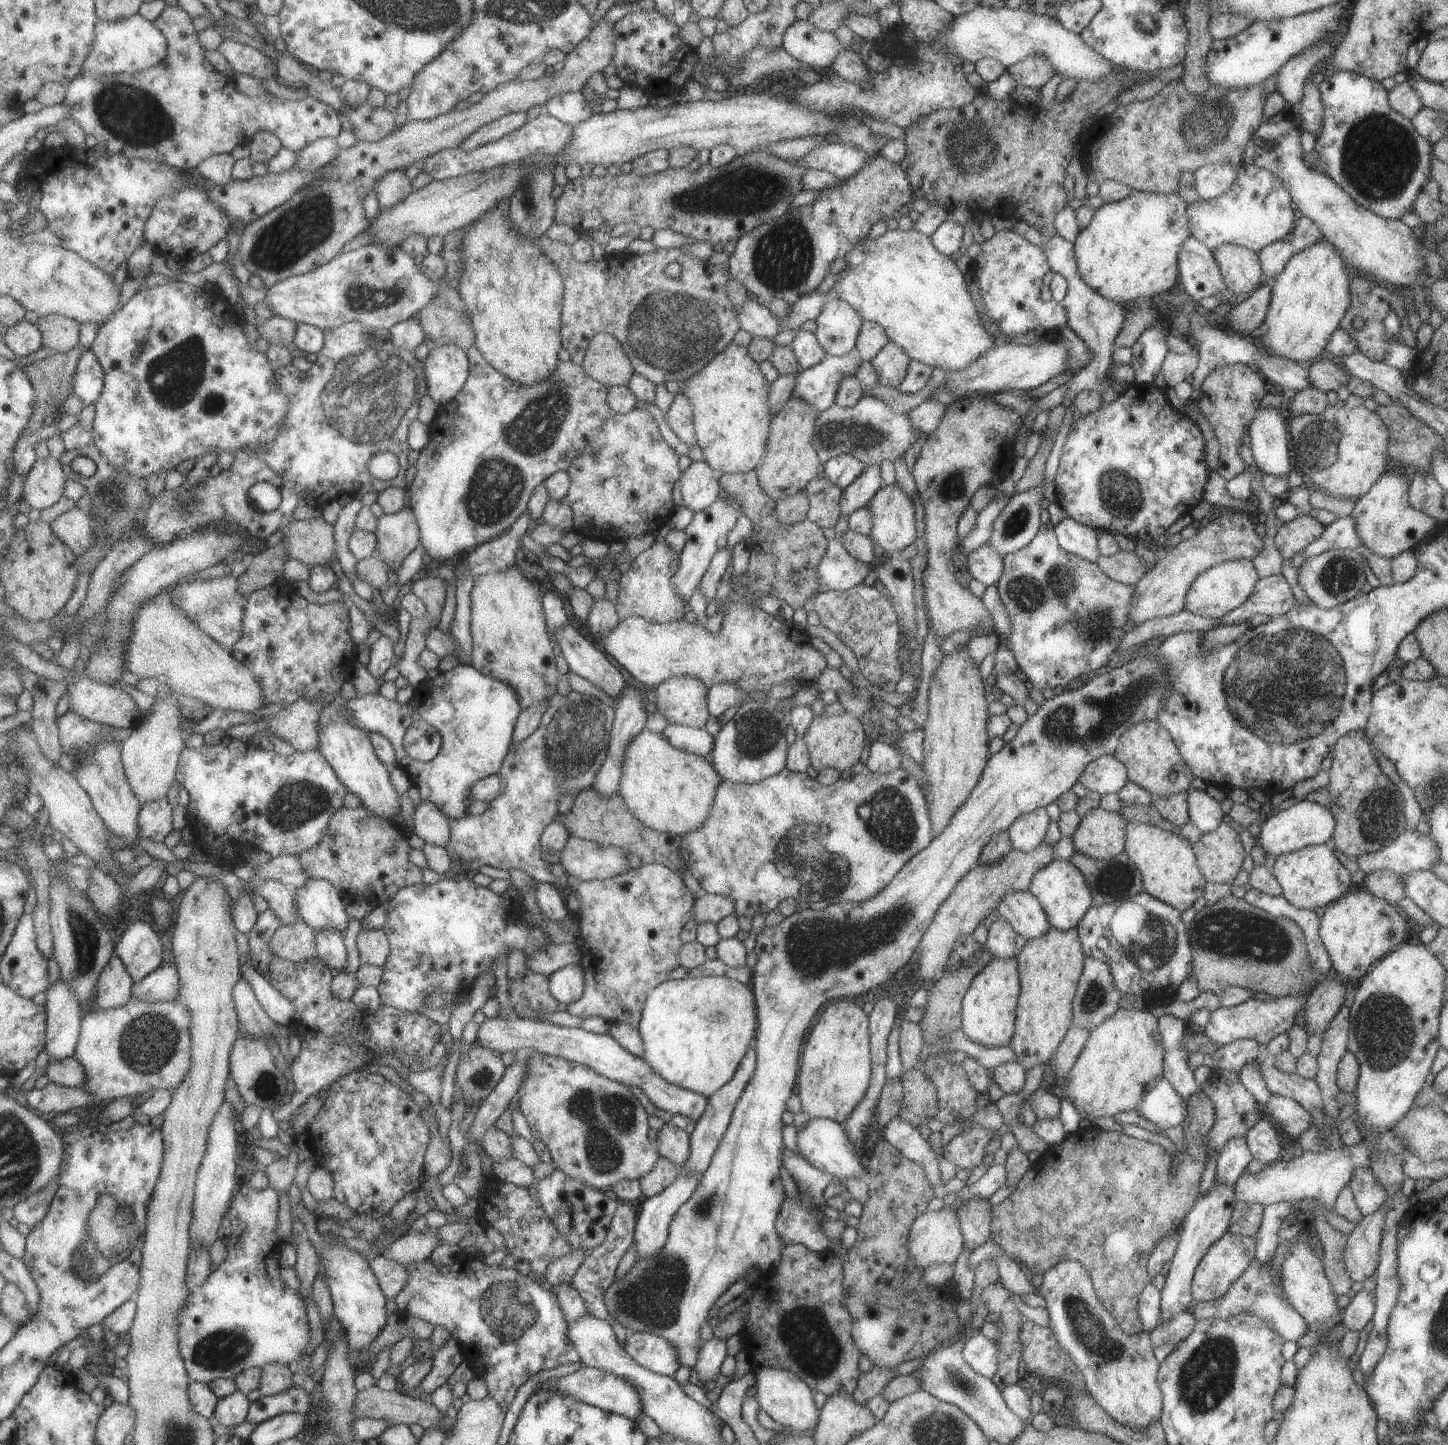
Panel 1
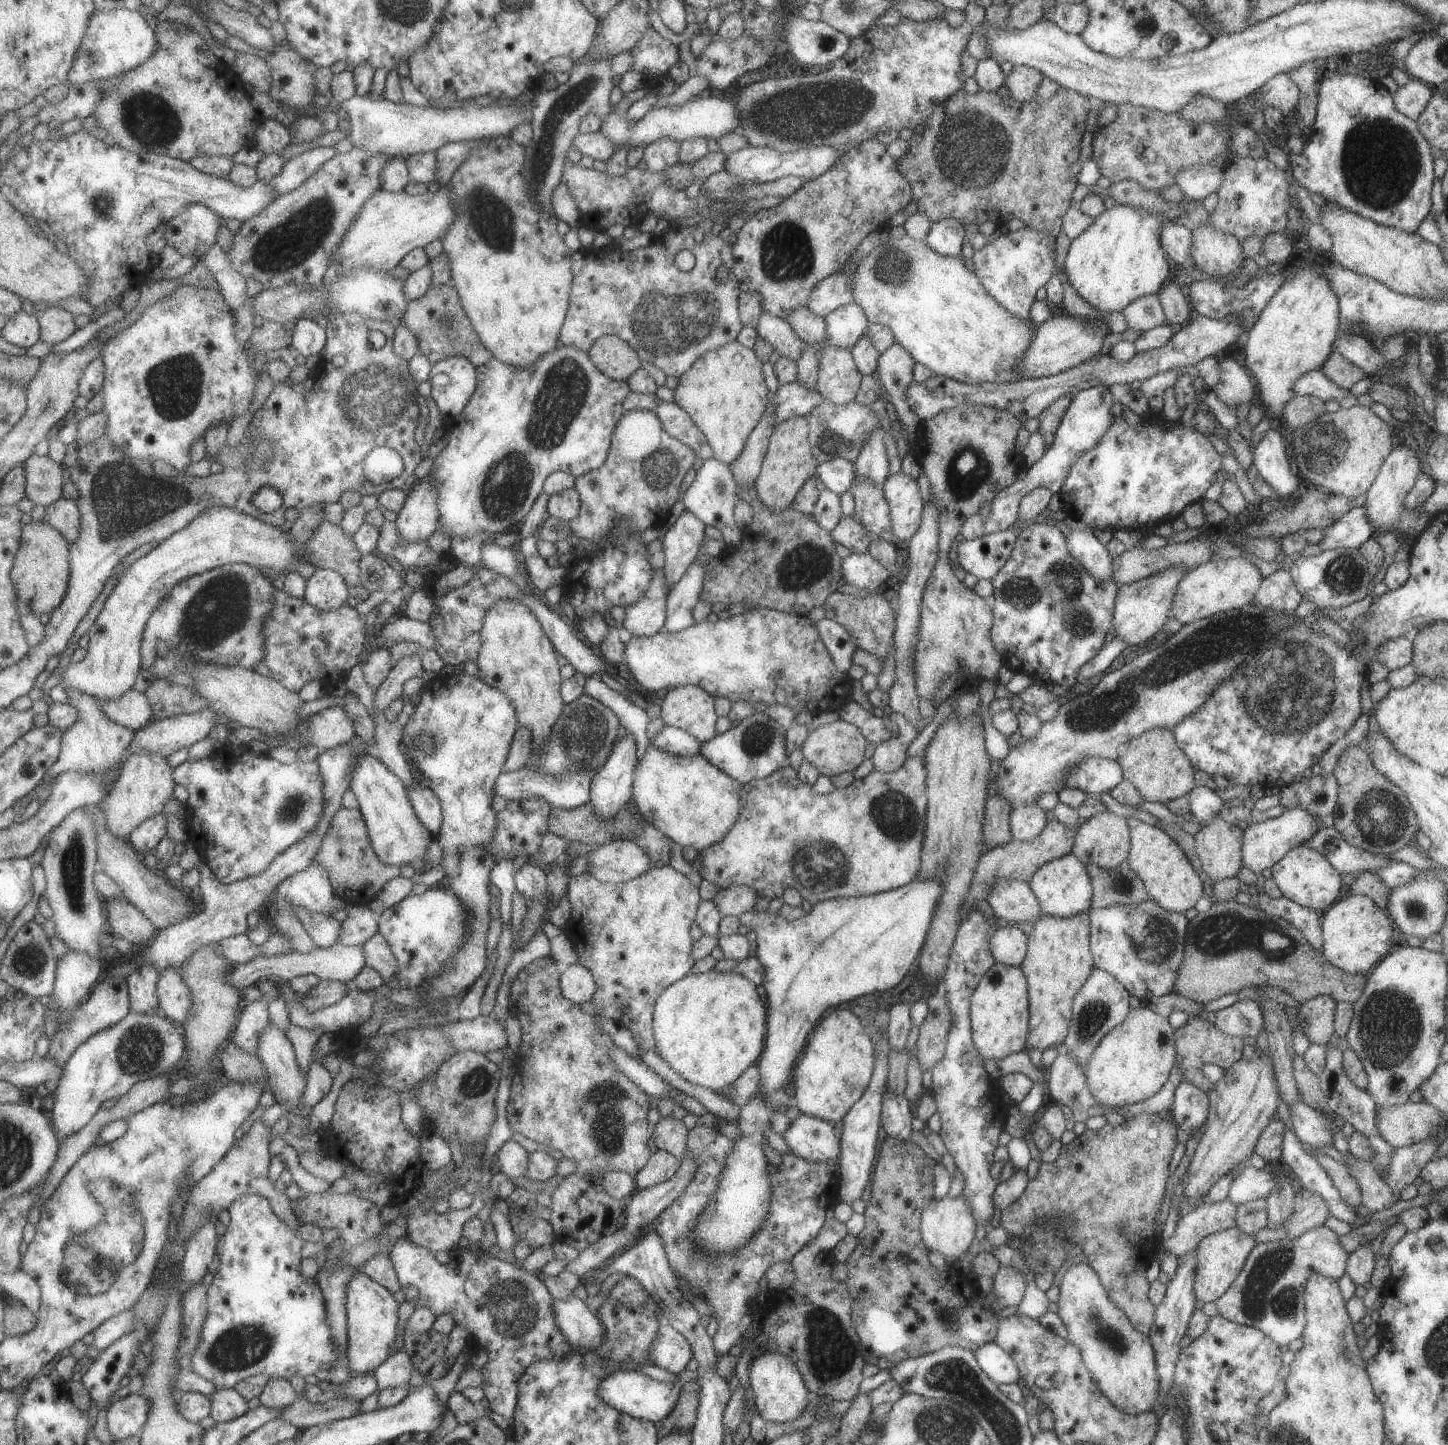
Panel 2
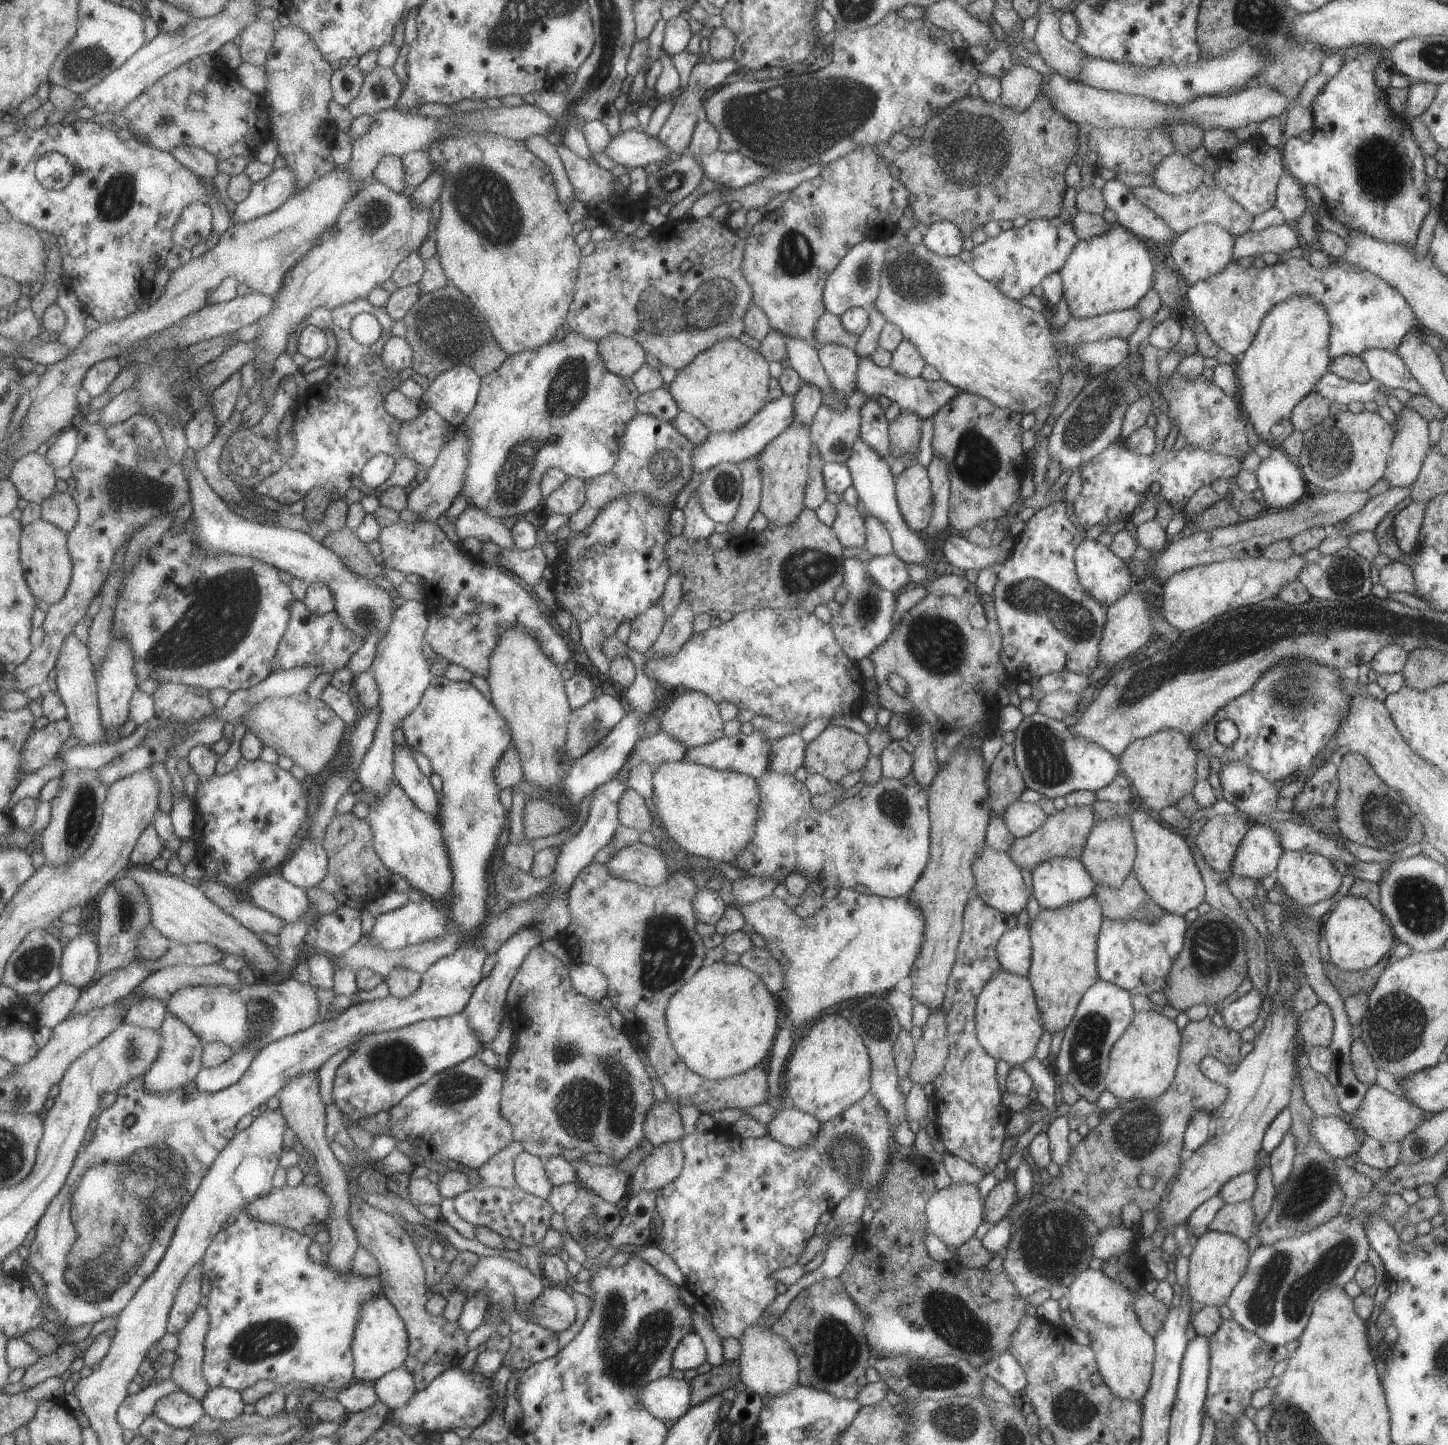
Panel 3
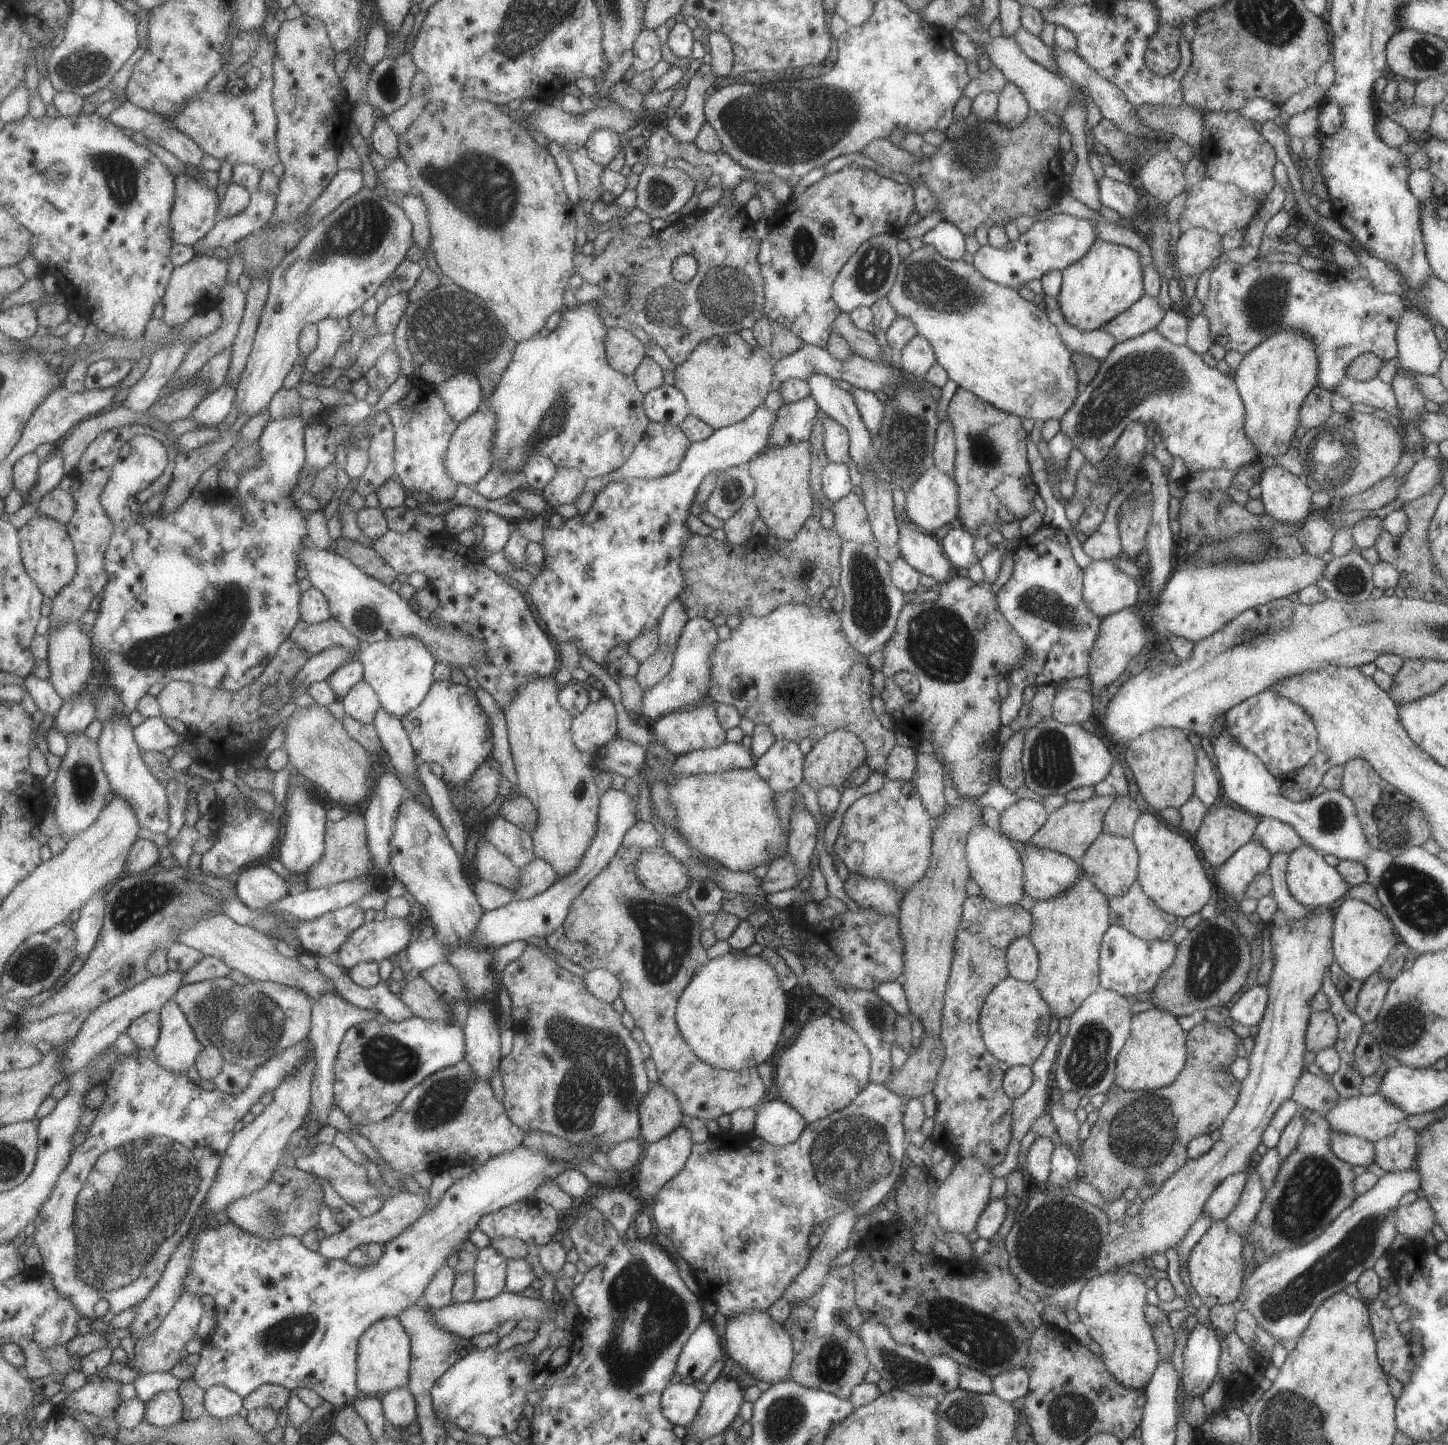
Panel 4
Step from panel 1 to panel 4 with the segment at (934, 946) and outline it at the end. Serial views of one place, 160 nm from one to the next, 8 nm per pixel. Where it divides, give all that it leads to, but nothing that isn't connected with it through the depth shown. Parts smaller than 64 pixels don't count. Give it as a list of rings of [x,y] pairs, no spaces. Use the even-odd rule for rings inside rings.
[[[1093,796],[1089,800],[1083,802],[1066,802],[1064,806],[1055,808],[1048,812],[1045,823],[1027,842],[1024,844],[1031,844],[1031,846],[1037,846],[1037,848],[1043,848],[1045,850],[1051,850],[1051,852],[1057,852],[1064,856],[1069,856],[1072,860],[1075,860],[1077,864],[1080,864],[1083,854],[1087,851],[1087,848],[1091,846],[1091,842],[1102,833],[1102,821],[1107,808],[1111,806],[1111,802],[1115,800],[1116,796]]]

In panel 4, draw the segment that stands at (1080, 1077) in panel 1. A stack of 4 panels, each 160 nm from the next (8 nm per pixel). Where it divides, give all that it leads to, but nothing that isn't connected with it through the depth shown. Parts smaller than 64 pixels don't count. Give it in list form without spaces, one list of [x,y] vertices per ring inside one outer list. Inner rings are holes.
[[[1156,1006],[1131,1017],[1129,1036],[1116,1056],[1113,1085],[1126,1091],[1154,1091],[1171,1084],[1185,1064],[1186,1032],[1177,1019]]]

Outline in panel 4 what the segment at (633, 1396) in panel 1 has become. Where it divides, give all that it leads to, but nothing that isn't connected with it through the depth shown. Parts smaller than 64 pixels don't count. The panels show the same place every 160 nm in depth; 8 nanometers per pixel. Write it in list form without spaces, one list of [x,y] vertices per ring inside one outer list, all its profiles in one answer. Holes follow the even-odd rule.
[[[669,1384],[661,1392],[659,1406],[661,1414],[671,1425],[686,1428],[693,1423],[701,1400],[701,1392],[693,1385]]]

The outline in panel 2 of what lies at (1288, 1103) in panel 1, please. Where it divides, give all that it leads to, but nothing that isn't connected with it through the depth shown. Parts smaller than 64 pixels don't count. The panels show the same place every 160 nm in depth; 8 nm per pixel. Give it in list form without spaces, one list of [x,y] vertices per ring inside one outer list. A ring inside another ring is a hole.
[[[1303,1101],[1288,1106],[1294,1135],[1301,1143],[1312,1147],[1332,1144],[1334,1128],[1330,1120]]]

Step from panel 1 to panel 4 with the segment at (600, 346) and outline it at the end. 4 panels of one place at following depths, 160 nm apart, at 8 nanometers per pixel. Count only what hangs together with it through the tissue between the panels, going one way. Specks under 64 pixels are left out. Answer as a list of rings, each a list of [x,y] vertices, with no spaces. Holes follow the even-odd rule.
[[[606,330],[606,359],[610,368],[623,375],[633,375],[646,356],[644,345],[628,330]]]

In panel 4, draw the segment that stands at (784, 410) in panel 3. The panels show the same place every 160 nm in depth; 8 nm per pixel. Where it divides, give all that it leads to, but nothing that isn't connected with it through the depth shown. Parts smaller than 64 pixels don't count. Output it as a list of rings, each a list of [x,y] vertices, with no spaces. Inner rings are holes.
[[[758,407],[741,422],[712,430],[708,438],[691,443],[676,472],[651,480],[625,478],[609,482],[597,492],[594,503],[585,514],[565,520],[559,530],[554,524],[544,530],[542,546],[545,564],[528,585],[527,595],[547,624],[547,630],[555,642],[561,645],[570,642],[577,647],[580,655],[603,665],[614,646],[621,642],[628,644],[643,630],[658,626],[665,606],[671,604],[678,598],[679,592],[686,588],[679,568],[679,556],[683,552],[685,540],[691,536],[685,520],[690,515],[689,506],[693,503],[696,489],[709,472],[745,466],[761,449],[765,449],[775,418],[777,414],[773,410]]]

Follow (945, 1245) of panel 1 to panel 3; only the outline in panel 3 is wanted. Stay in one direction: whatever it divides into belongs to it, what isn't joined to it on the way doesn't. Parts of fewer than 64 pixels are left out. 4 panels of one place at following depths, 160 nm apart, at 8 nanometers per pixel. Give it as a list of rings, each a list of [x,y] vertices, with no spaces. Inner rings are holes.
[[[952,1183],[947,1188],[937,1189],[925,1202],[926,1228],[947,1246],[961,1246],[967,1242],[979,1225],[981,1225],[983,1204],[976,1184]]]

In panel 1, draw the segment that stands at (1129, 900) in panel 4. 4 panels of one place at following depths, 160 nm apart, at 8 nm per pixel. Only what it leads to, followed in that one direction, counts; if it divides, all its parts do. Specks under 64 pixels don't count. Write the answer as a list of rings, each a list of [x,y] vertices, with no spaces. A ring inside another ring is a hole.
[[[1075,851],[1068,861],[1085,877],[1094,906],[1109,905],[1143,892],[1142,876],[1125,851],[1110,859],[1093,860]]]

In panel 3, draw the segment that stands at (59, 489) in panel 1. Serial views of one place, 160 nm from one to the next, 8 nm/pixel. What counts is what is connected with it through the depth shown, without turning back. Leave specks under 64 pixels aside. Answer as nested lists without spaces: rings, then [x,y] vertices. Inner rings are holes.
[[[36,451],[17,460],[10,480],[13,480],[13,485],[17,486],[17,491],[25,501],[39,505],[55,494],[57,486],[55,468],[45,456],[37,454]]]

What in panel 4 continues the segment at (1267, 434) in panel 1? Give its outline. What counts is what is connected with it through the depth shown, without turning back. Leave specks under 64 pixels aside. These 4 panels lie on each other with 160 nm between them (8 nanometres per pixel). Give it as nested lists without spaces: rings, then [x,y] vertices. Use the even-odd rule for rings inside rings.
[[[1283,466],[1262,470],[1258,479],[1264,514],[1278,522],[1301,524],[1314,511],[1311,490],[1303,477],[1297,477]]]

